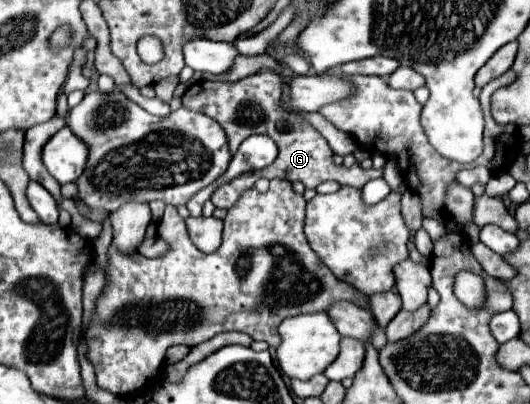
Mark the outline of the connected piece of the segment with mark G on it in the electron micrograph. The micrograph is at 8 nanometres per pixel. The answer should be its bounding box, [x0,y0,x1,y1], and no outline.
[181,70,383,208]

